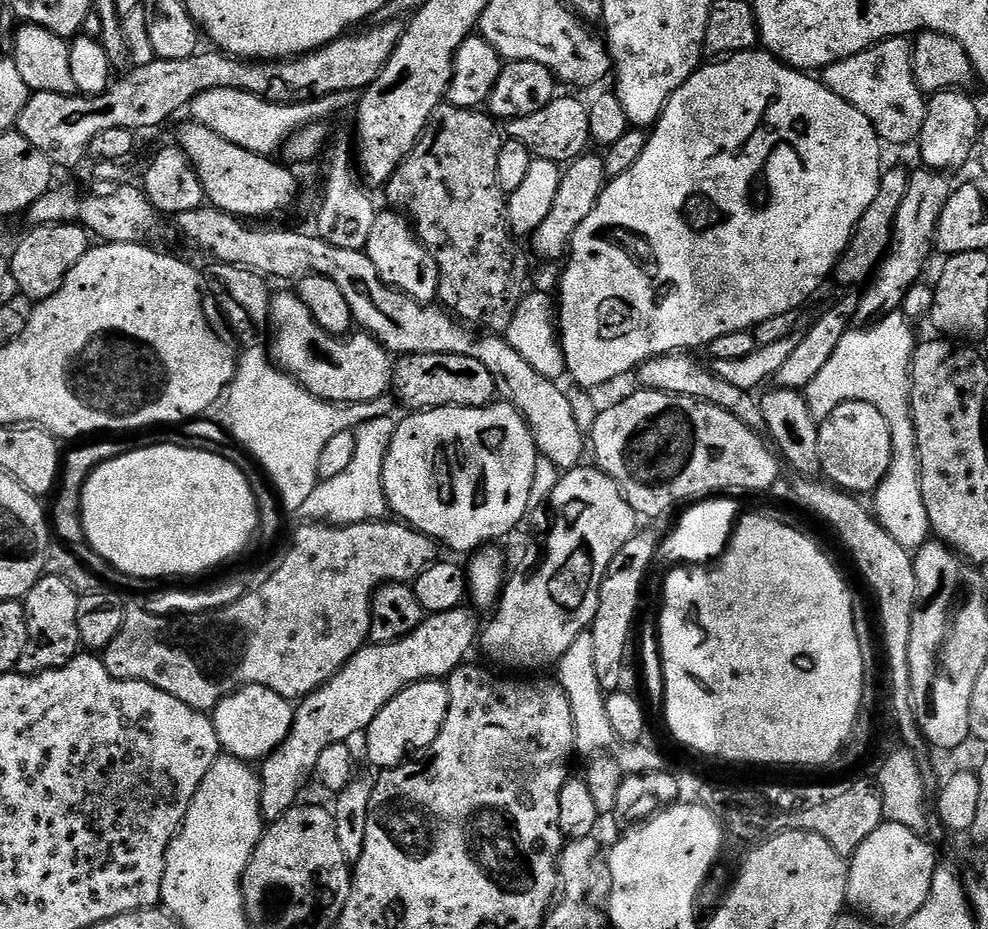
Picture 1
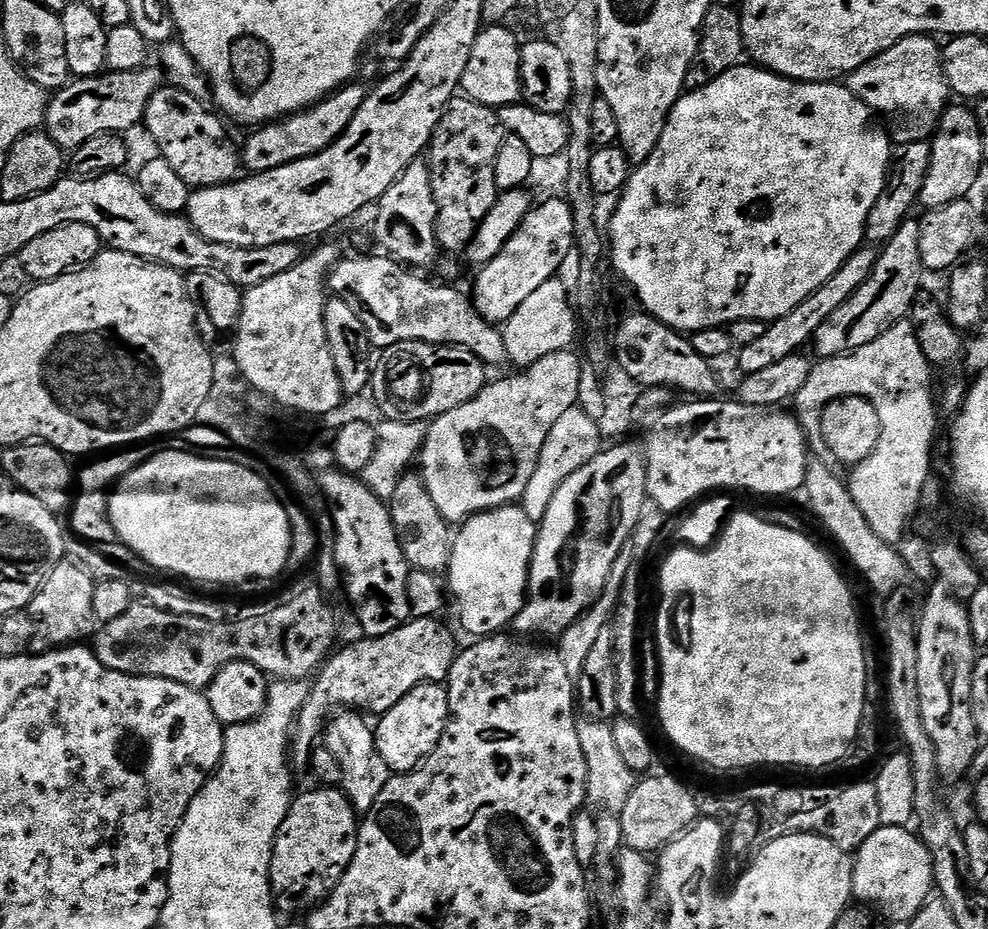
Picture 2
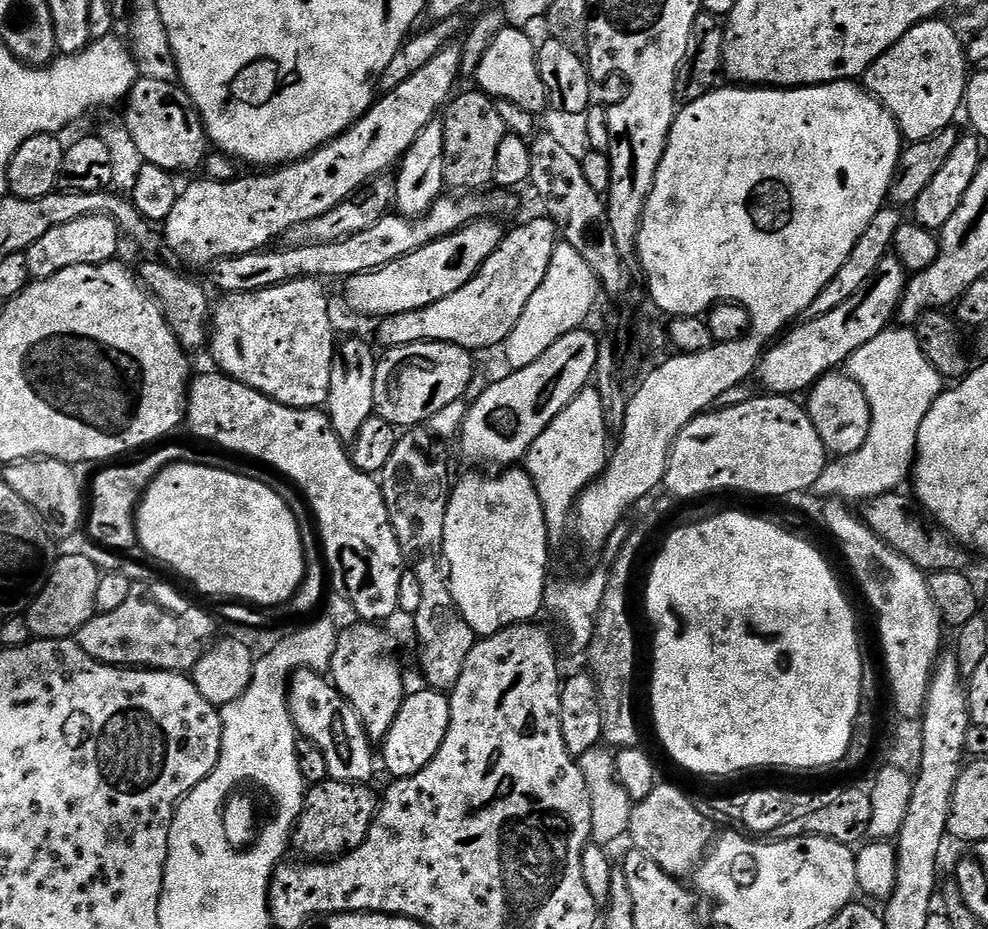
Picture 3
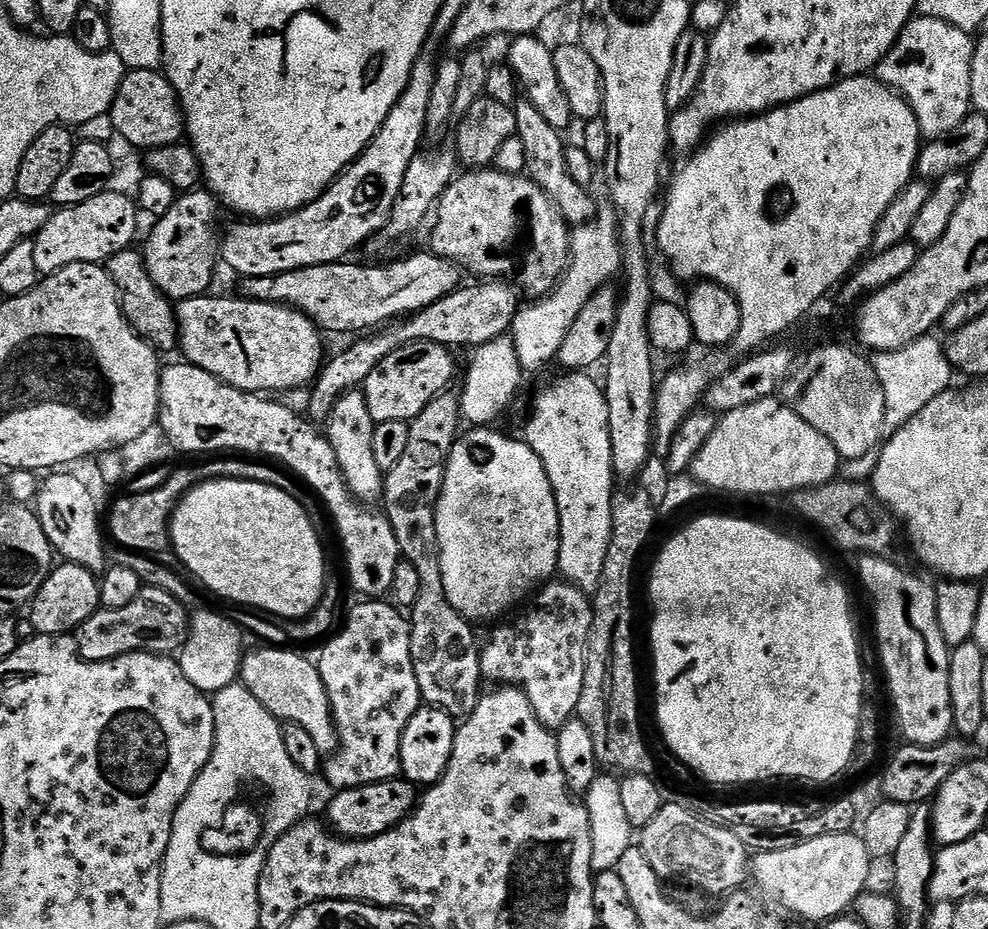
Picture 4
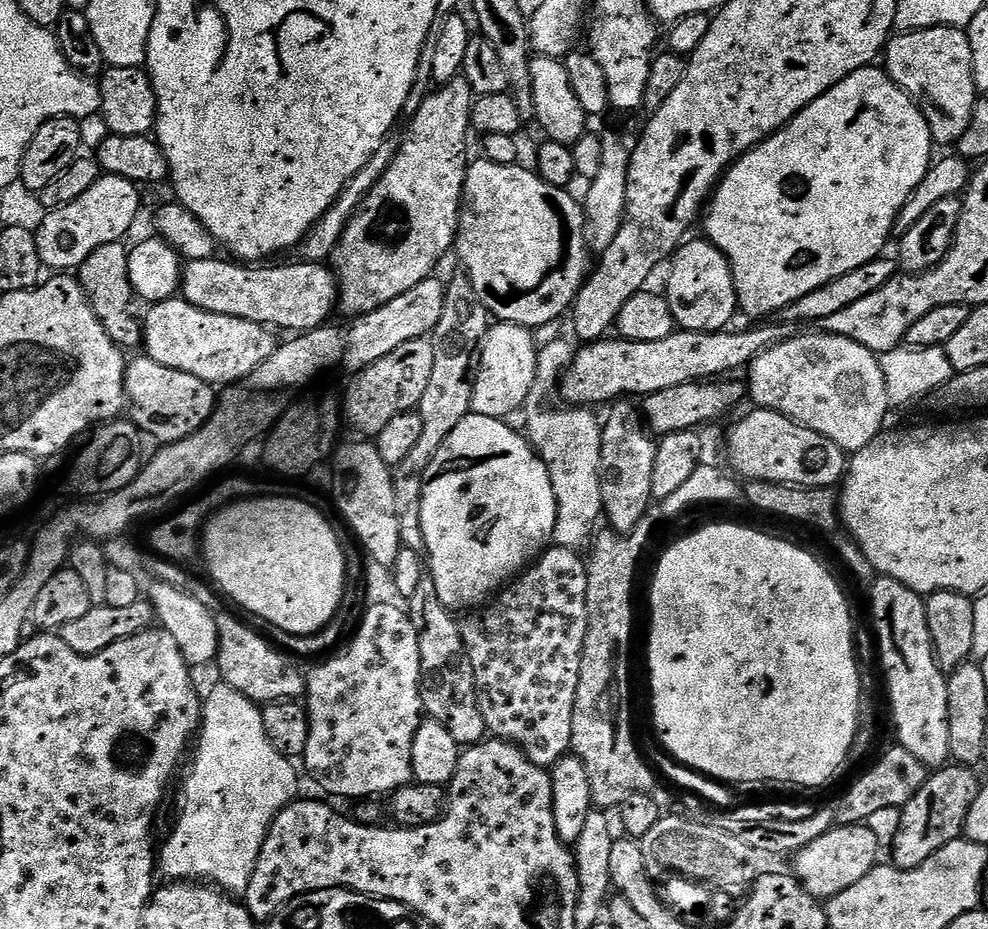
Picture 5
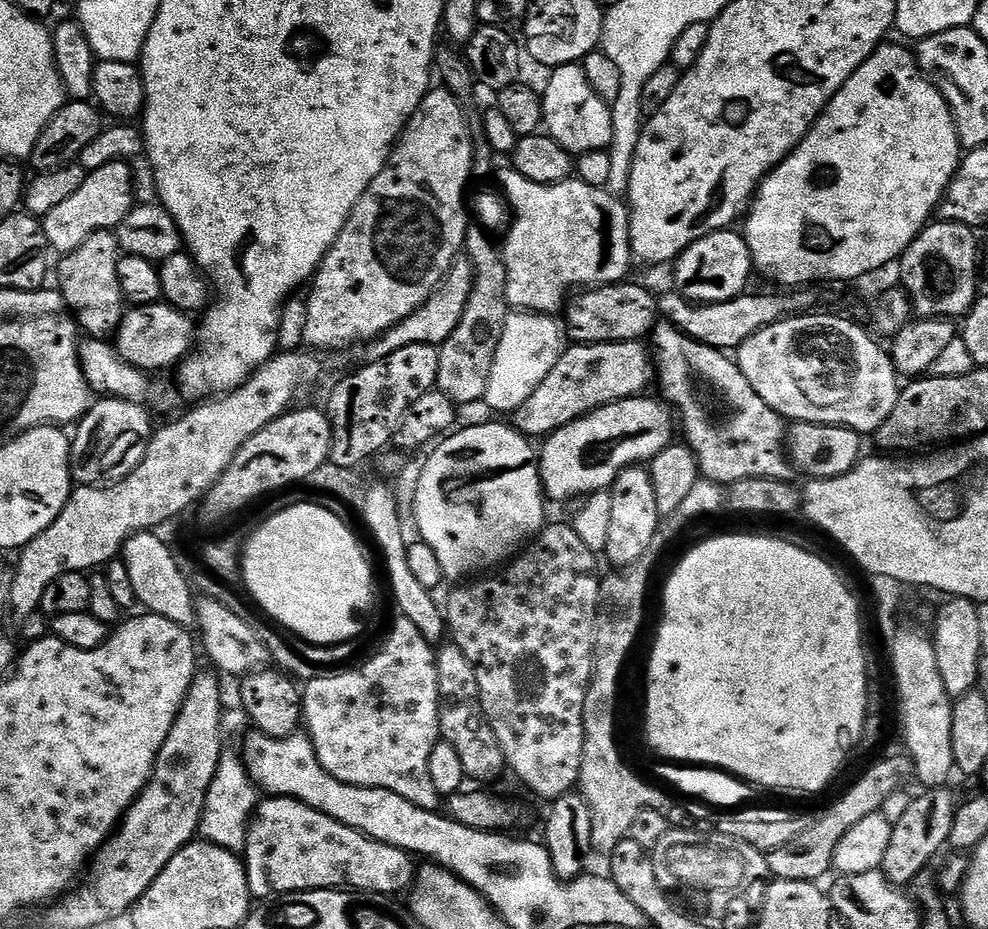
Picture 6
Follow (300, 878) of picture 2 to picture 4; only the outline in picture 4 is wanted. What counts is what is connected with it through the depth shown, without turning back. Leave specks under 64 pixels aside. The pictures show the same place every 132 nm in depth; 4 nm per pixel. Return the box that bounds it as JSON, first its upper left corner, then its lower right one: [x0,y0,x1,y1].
[328,778,418,840]

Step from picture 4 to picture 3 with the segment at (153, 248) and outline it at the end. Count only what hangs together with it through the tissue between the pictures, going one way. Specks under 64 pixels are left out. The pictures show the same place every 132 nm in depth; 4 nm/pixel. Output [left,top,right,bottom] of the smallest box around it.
[163,48,460,269]

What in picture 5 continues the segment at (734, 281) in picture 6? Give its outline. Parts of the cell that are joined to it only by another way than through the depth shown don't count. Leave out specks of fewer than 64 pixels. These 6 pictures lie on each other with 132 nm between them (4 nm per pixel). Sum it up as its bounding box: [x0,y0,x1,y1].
[666,239,738,332]

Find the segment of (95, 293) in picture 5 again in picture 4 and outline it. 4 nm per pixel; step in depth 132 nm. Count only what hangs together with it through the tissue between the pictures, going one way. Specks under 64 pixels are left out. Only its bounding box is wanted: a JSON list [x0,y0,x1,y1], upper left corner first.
[106,247,178,353]

